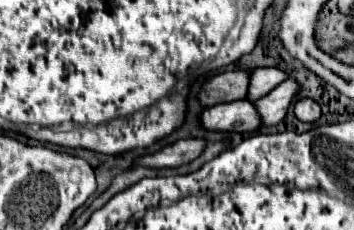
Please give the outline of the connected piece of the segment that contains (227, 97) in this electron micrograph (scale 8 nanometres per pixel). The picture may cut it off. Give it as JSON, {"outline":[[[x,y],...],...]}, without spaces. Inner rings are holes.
{"outline":[[[232,70],[210,78],[200,90],[200,102],[204,106],[214,106],[220,102],[234,102],[246,98],[252,70]]]}

